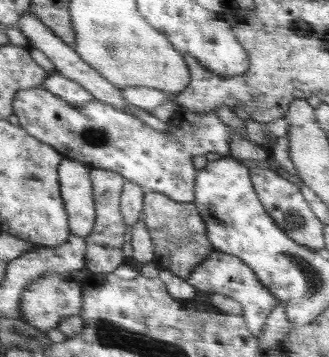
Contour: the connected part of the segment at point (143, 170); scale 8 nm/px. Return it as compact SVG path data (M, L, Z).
M47 87L21 90L16 99L16 115L20 118L21 125L37 139L53 144L63 159L74 159L97 169L108 169L122 175L133 183L140 184L144 190L168 195L171 199L181 203L193 201L193 181L196 181L197 171L191 163L193 155L199 155L199 149L213 149L214 153L227 156L230 153L230 143L233 134L229 126L224 124L214 113L200 113L187 111L187 143L179 141L173 135L159 133L151 129L139 118L119 108L111 107L97 99L87 103L66 103L56 92L49 91Z

